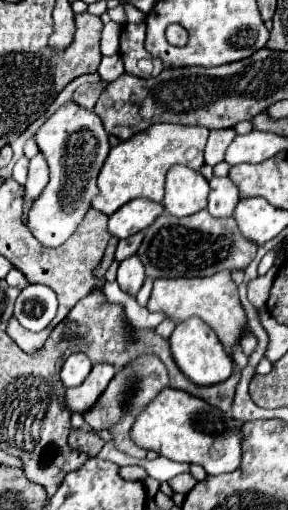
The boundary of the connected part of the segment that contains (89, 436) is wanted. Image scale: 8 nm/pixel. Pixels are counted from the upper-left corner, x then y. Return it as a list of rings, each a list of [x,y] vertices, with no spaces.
[[[75,429],[69,433],[69,447],[75,451],[83,451],[89,457],[95,457],[101,447],[103,447],[103,439],[99,439],[91,429]]]

